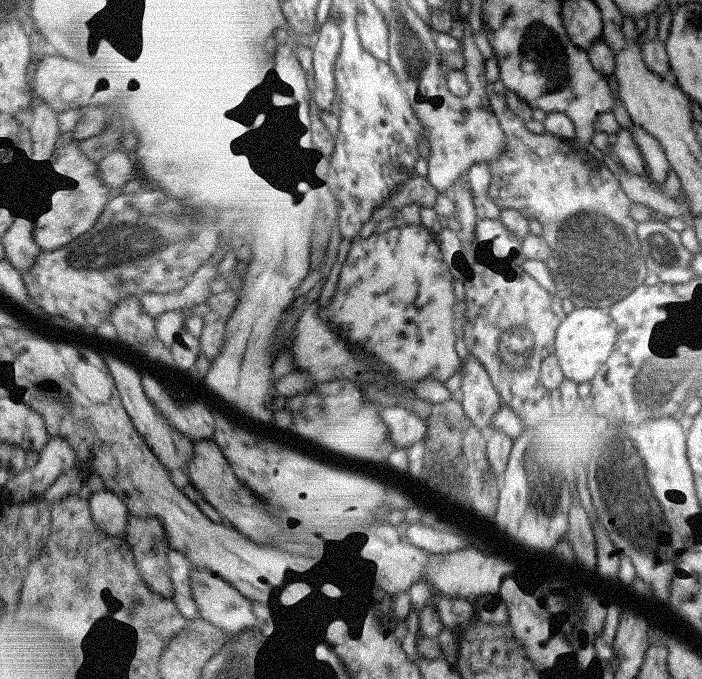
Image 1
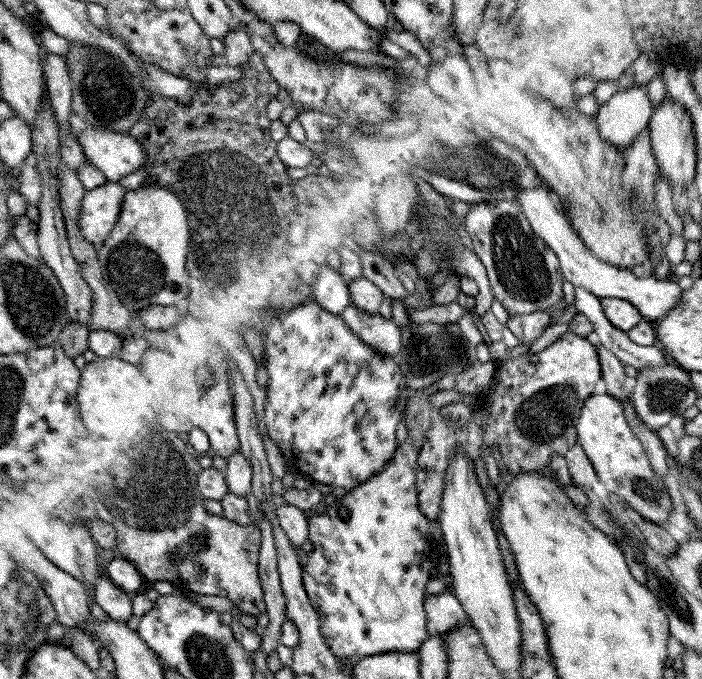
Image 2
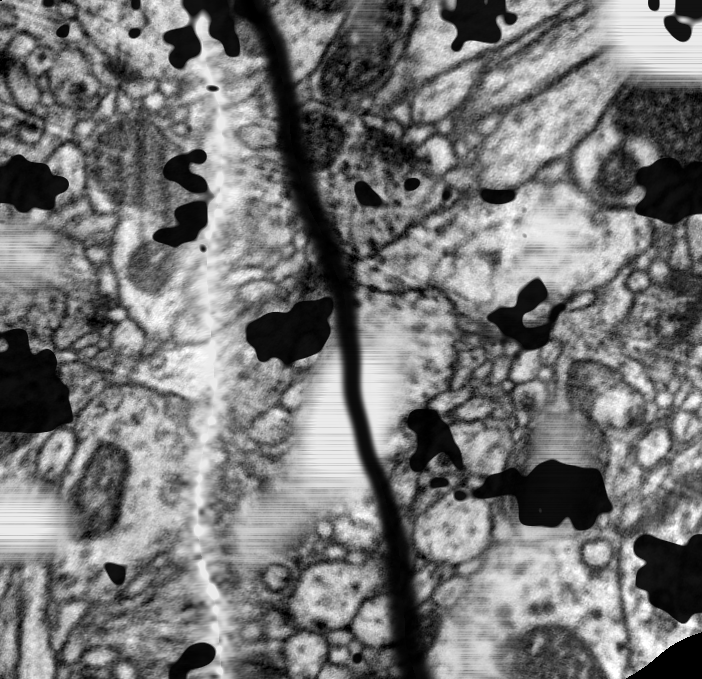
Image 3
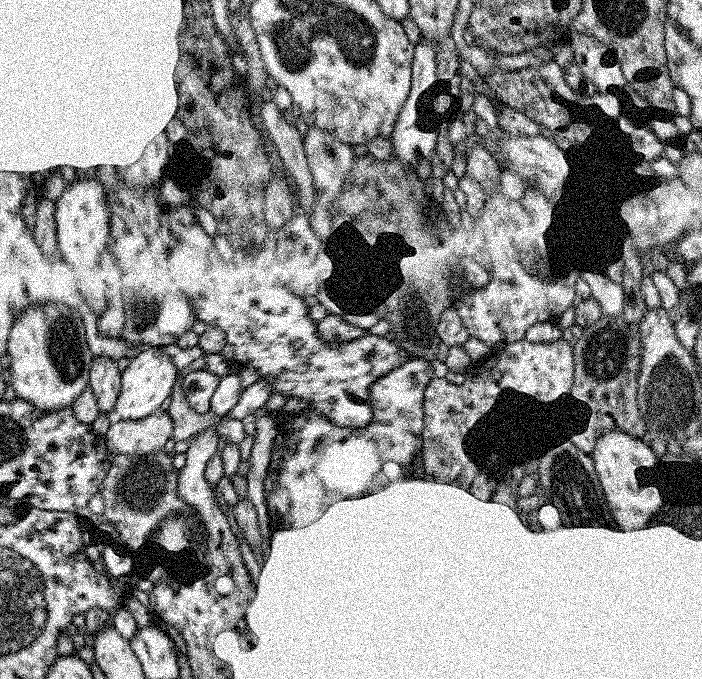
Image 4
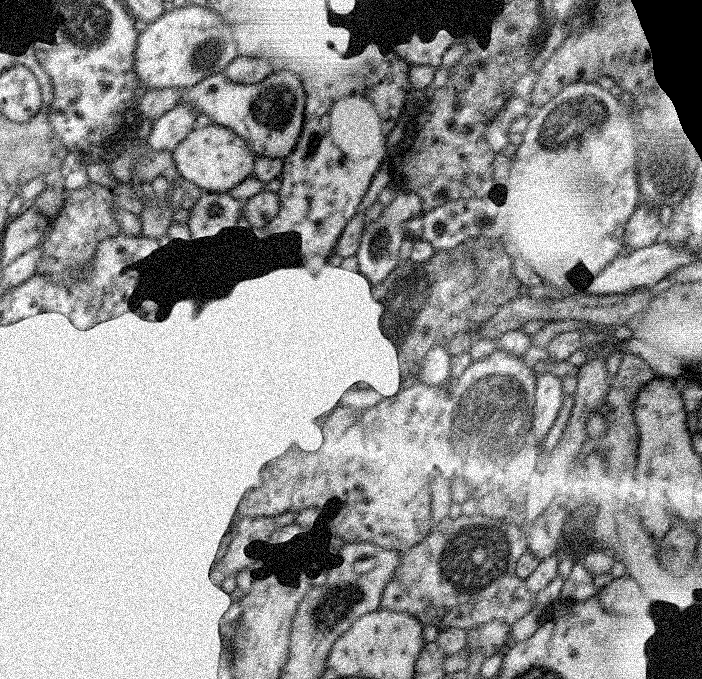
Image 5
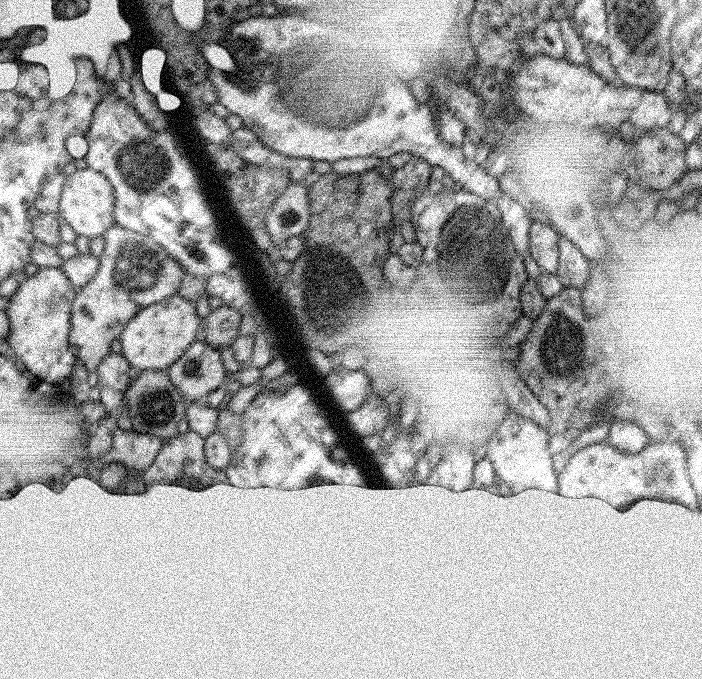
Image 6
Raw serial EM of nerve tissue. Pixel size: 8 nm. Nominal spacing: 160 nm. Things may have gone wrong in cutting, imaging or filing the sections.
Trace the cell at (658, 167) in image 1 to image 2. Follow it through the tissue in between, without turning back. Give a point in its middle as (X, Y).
(120, 607)

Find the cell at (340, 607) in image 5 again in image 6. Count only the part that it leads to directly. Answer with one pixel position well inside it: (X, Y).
(521, 451)

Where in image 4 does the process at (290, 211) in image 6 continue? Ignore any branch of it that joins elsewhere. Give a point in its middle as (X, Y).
(328, 160)

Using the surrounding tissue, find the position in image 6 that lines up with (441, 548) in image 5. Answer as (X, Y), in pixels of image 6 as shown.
(541, 382)

